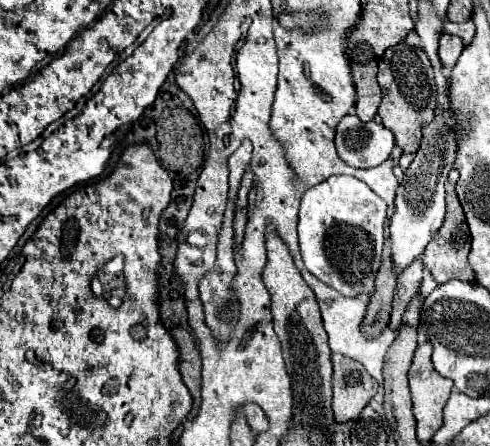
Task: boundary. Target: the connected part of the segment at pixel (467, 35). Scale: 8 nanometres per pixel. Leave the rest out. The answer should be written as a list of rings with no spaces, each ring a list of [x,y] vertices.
[[[468,19],[468,21],[462,21],[460,25],[458,23],[452,23],[452,21],[444,21],[444,33],[452,33],[452,35],[458,35],[462,37],[464,45],[470,45],[472,39],[474,39],[474,21]]]

